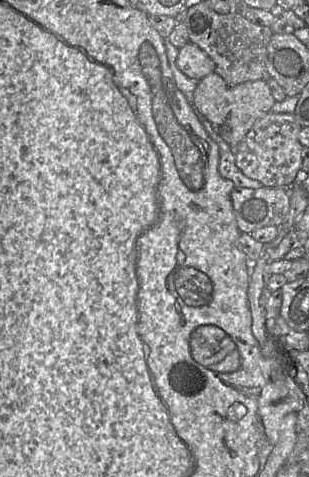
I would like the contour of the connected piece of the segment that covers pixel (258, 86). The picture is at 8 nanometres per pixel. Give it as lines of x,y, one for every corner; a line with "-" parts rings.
213,72
199,80
194,90
195,106
210,121
214,131
230,146
238,145
255,121
271,111
274,103
275,99
265,80
229,85

